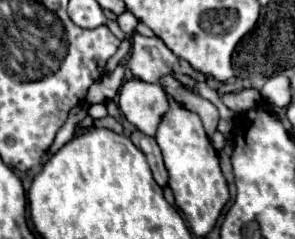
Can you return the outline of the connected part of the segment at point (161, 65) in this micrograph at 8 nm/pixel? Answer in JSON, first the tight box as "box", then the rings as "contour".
{"box":[128,31,196,83],"contour":[[[134,31],[130,41],[132,41],[132,57],[128,61],[128,69],[140,81],[158,83],[162,75],[196,73],[186,61],[180,63],[180,59],[160,39],[146,39],[138,31]]]}

